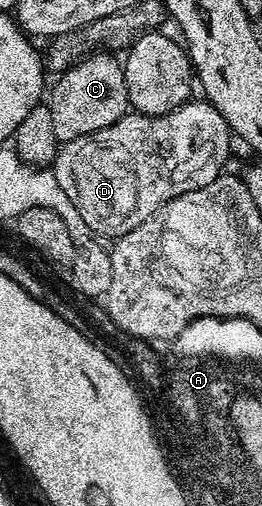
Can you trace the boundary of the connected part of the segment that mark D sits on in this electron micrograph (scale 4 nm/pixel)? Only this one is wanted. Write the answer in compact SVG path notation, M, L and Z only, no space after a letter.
M190 100L167 115L128 112L105 130L64 141L55 156L53 171L61 190L80 211L92 233L118 238L145 222L165 202L215 180L224 171L231 140L230 128L215 107L206 100Z

